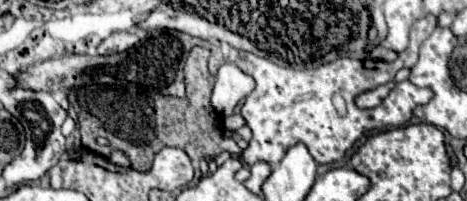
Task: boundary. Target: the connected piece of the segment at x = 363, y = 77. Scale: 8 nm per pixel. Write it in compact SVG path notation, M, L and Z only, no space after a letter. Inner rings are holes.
M424 16L416 20L410 30L410 44L394 62L384 60L356 60L356 58L342 58L336 52L326 54L322 64L310 68L292 68L292 66L278 66L266 58L254 56L250 52L240 52L236 66L250 74L256 80L256 88L242 104L242 116L246 126L252 130L252 140L248 148L242 152L242 162L252 166L256 162L266 162L272 168L282 160L288 146L296 142L304 142L318 164L330 164L340 160L346 150L354 146L358 138L362 138L370 130L380 130L386 126L404 126L412 118L412 110L418 104L426 104L430 98L416 100L416 102L382 102L376 108L360 110L354 104L354 96L386 84L394 80L396 72L402 68L410 68L418 60L420 44L430 36L436 28L434 16ZM340 96L344 100L342 112L336 108L334 98Z

